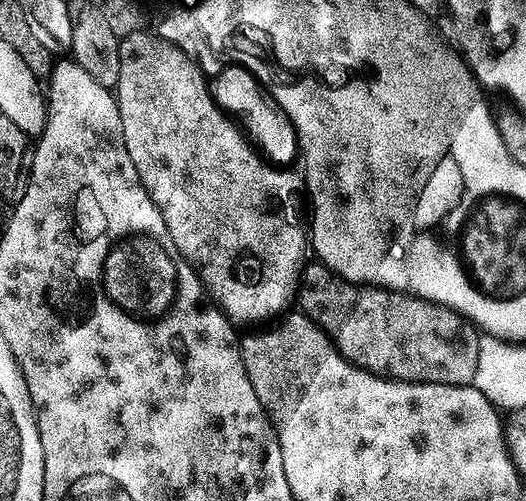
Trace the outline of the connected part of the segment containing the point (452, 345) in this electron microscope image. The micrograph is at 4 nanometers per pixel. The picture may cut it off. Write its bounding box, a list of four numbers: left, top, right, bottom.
[297,262,480,387]

